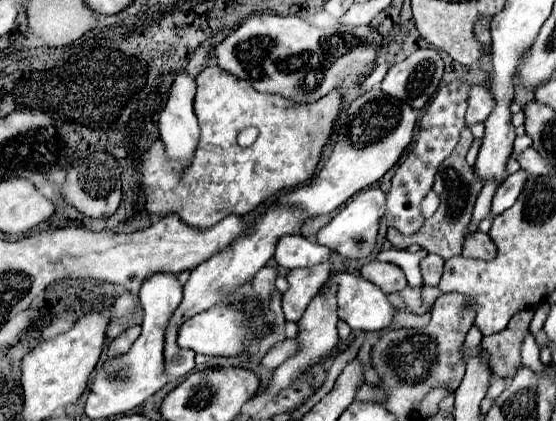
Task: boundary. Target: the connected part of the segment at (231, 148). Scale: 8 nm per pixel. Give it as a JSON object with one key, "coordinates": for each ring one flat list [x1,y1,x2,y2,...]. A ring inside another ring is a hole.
{"coordinates":[[217,65,205,67,197,77,197,97,195,97,195,115,199,119,201,137,197,151,193,155,191,165,185,167,185,173,177,173,173,169,173,161,165,157,165,149,161,141,151,141,149,149,141,155,141,171,139,171,139,189,145,197,147,215,155,221,157,217,167,217,169,213,177,213,181,221,193,225,195,229,209,229,217,225,217,221,225,219,227,215,241,215,245,217,253,209,257,209,267,199,275,197,283,189,293,189,305,181,309,181,317,169,321,159,323,147,329,143,333,133,333,125,341,113,341,99,343,93,335,89,333,93,321,97,315,103,297,105,283,97,271,93,259,93,249,83,237,79,235,75,223,71],[257,127,259,137,251,147,239,147,237,135,247,129]]}

